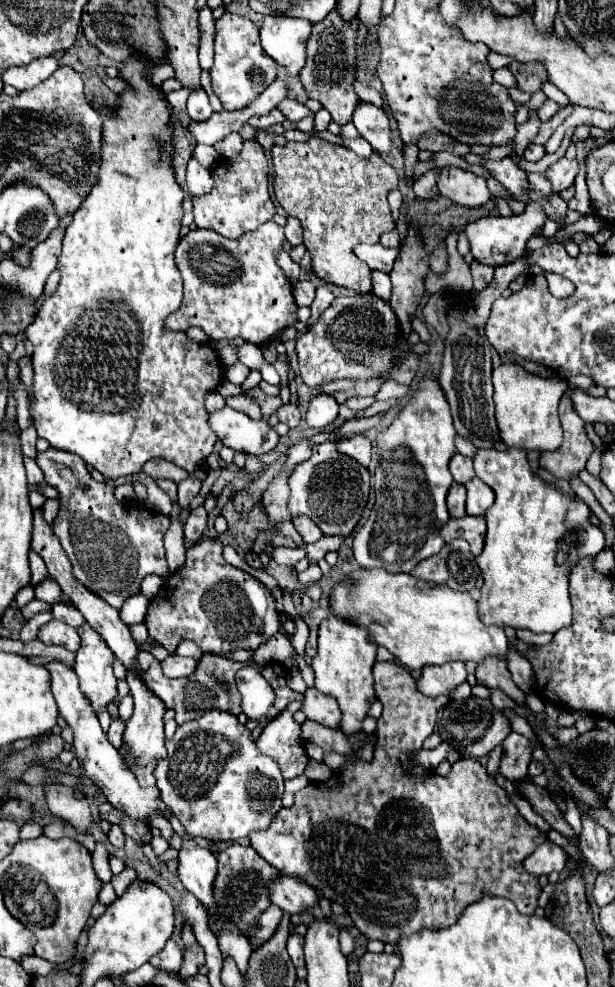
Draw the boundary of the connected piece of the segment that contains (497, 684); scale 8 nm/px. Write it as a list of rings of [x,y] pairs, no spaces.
[[[489,656],[489,660],[483,660],[477,666],[477,680],[481,680],[483,684],[487,684],[487,688],[499,688],[499,690],[503,690],[513,700],[517,700],[519,706],[523,706],[523,708],[527,706],[525,704],[525,694],[513,684],[505,660],[493,660],[491,656]]]

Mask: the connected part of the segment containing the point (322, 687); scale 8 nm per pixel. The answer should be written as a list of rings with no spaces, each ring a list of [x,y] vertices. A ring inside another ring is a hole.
[[[329,616],[319,626],[319,654],[313,658],[311,668],[315,670],[315,688],[323,694],[333,696],[341,708],[341,732],[353,736],[361,732],[361,722],[365,720],[369,706],[375,702],[373,692],[373,662],[375,662],[377,644],[367,640],[367,630],[359,628],[337,616]]]

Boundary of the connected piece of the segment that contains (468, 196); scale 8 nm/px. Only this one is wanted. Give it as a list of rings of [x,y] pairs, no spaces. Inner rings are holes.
[[[455,166],[439,168],[437,188],[441,196],[467,208],[477,208],[491,200],[491,194],[483,176],[477,176],[473,172],[467,172]]]

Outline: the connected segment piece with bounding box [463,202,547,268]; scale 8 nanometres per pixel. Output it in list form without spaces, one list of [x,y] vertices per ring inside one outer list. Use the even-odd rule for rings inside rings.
[[[529,202],[525,214],[521,214],[521,216],[511,216],[511,218],[485,216],[485,218],[479,218],[479,220],[467,224],[463,228],[463,234],[469,240],[473,258],[477,258],[481,264],[495,268],[495,266],[503,266],[503,264],[509,264],[509,262],[515,262],[517,258],[521,258],[525,252],[527,240],[533,236],[535,230],[543,228],[545,220],[547,220],[547,216],[541,210],[541,206],[537,202]]]

